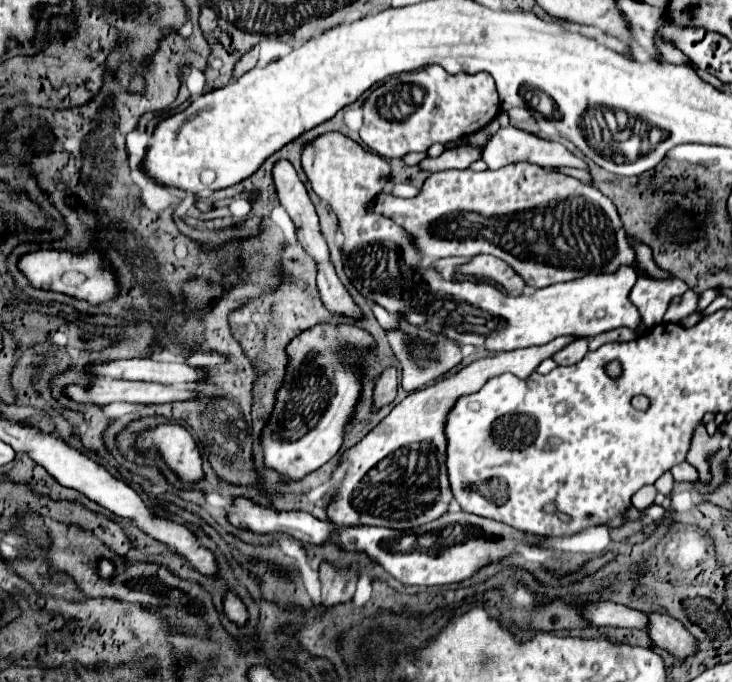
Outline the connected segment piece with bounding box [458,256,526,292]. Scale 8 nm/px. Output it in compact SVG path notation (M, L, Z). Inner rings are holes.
M474 256L470 258L468 264L458 266L460 274L468 274L468 276L476 276L482 280L492 280L496 284L500 284L504 290L514 292L514 290L522 290L526 284L524 280L500 258L494 256Z

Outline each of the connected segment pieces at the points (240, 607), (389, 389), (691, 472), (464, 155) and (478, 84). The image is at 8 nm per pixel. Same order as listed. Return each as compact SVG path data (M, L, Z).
M228 590L224 594L224 600L222 600L222 610L226 614L226 618L236 624L238 628L244 628L248 624L248 610L244 606L244 602L238 598L236 592Z
M384 372L380 374L380 378L374 382L374 394L372 394L372 412L380 410L382 406L394 402L396 398L396 376L392 374L392 380L390 376L386 374L384 378Z
M676 464L676 466L674 466L670 472L674 474L674 478L676 478L676 480L694 482L694 480L698 478L698 472L696 472L696 468L692 468L690 464Z
M460 146L456 150L444 150L438 158L426 158L418 164L422 170L438 172L438 170L464 170L472 162L482 158L482 146Z
M426 66L382 82L364 104L360 138L382 158L404 158L410 152L426 152L432 144L482 130L500 112L496 84L488 74L448 74L442 66Z

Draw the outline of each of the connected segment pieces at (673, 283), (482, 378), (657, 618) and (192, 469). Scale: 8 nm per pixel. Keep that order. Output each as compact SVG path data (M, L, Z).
M636 266L636 272L638 272L638 280L633 287L633 293L629 294L630 301L638 309L641 318L654 319L654 326L661 324L672 298L684 294L688 290L688 286L684 282L680 282L678 278L648 278L644 272L638 270L638 266Z
M554 338L548 346L530 346L524 350L500 352L492 358L480 358L456 374L442 378L426 388L410 392L394 410L370 430L354 448L346 450L342 462L348 462L346 476L332 504L328 518L344 526L388 526L408 530L440 518L452 500L446 476L446 436L444 420L456 398L478 392L492 376L510 372L528 378L536 366L550 358L576 338Z
M648 614L648 630L650 640L658 646L668 650L676 658L686 658L696 652L696 640L692 634L674 618L668 618L668 614Z
M164 424L164 426L158 426L154 430L144 432L140 442L138 442L138 448L140 448L140 452L152 450L152 448L160 450L164 460L166 460L166 464L186 482L194 482L194 480L202 478L202 456L198 452L198 446L196 446L192 434L180 424Z

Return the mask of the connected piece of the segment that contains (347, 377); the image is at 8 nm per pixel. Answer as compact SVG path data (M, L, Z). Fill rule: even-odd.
M318 324L318 326L302 332L300 336L296 336L286 346L290 364L288 364L288 370L286 370L284 384L278 390L274 412L272 412L266 428L262 430L264 462L266 462L268 468L280 472L286 480L300 480L306 474L314 472L316 468L326 464L342 446L346 426L350 422L350 416L352 416L354 404L358 402L362 386L360 386L358 376L352 372L352 368L344 368L338 362L336 350L340 346L354 346L356 350L370 350L370 348L374 348L374 338L366 330L358 328L356 324L340 324L340 326Z

